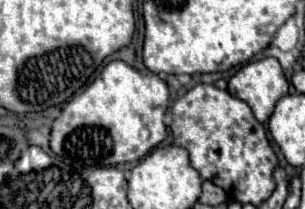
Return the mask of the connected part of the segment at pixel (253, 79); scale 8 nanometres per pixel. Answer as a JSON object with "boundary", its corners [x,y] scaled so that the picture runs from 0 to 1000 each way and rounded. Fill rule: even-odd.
{"boundary":[[[869,273],[790,321],[751,378],[744,435],[816,493],[830,550],[856,589],[869,589],[889,560],[908,483],[941,455],[948,388],[915,292],[895,273]]]}

